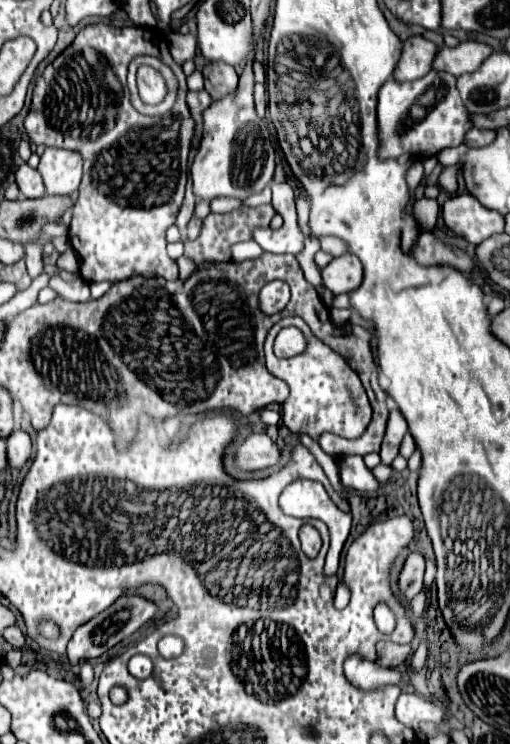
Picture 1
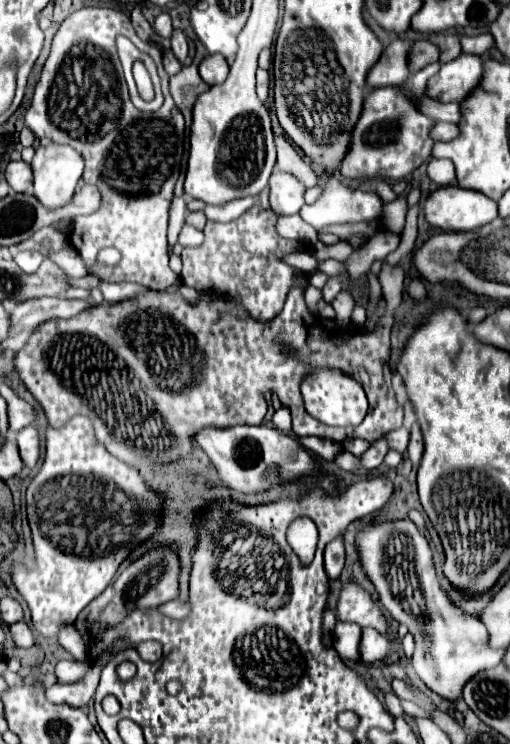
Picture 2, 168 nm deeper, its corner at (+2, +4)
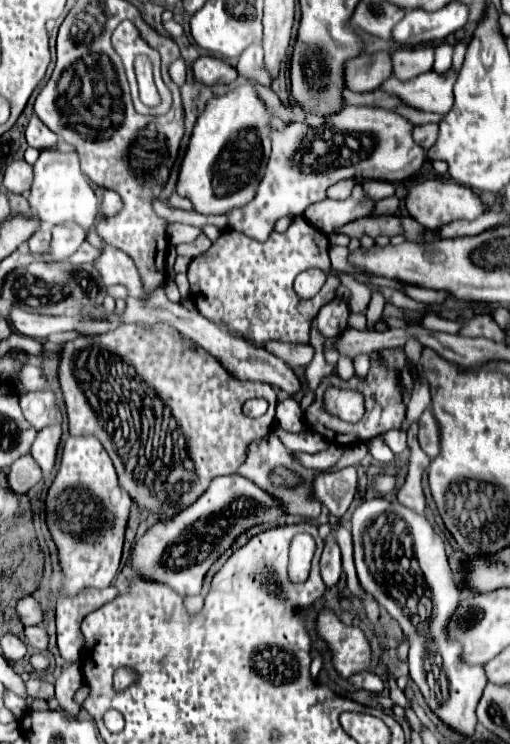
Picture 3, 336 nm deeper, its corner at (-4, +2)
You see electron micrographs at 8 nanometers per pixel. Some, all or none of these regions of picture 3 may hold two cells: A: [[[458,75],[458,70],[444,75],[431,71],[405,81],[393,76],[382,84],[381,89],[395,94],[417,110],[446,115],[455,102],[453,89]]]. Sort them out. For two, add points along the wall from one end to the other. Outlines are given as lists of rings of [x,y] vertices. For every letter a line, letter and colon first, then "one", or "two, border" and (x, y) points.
A: one

